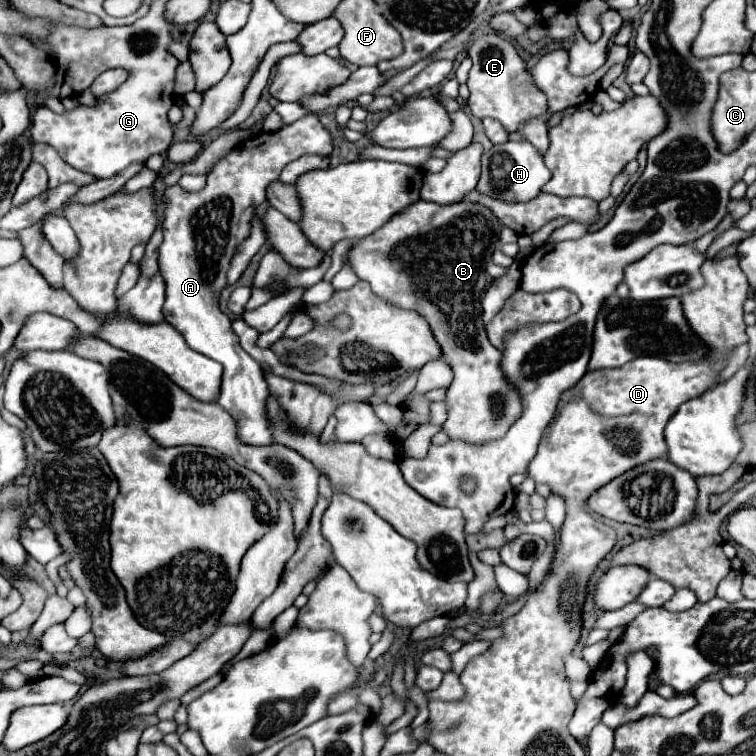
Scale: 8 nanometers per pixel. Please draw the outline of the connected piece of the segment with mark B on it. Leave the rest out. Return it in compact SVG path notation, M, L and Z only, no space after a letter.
M420 199L402 209L400 213L396 213L374 235L358 239L352 251L348 253L348 263L352 265L354 273L362 281L368 281L378 297L382 297L392 307L416 311L428 321L434 339L442 347L442 359L452 367L454 373L454 379L446 389L444 401L448 407L448 419L442 425L442 429L448 433L448 437L460 437L470 443L482 443L502 437L506 429L520 417L522 409L518 391L512 385L508 385L498 367L500 351L488 341L486 329L482 325L480 295L490 283L486 275L486 263L492 257L494 241L498 241L500 229L502 229L500 219L486 205L470 201L460 201L454 205L438 205Z

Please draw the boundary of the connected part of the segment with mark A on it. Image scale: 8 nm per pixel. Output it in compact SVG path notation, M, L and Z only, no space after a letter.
M306 115L272 133L262 131L250 141L240 143L226 159L212 167L206 187L198 193L186 193L180 185L166 189L166 211L162 221L164 243L158 257L166 281L164 319L184 335L194 351L222 363L224 377L218 403L238 423L240 441L250 445L272 443L272 431L264 417L264 403L270 391L262 367L258 367L258 363L240 347L238 337L230 327L230 319L218 307L218 299L228 285L226 273L236 247L250 235L250 219L244 219L242 213L264 203L268 183L280 177L286 163L308 153L332 153L332 137L316 115Z

